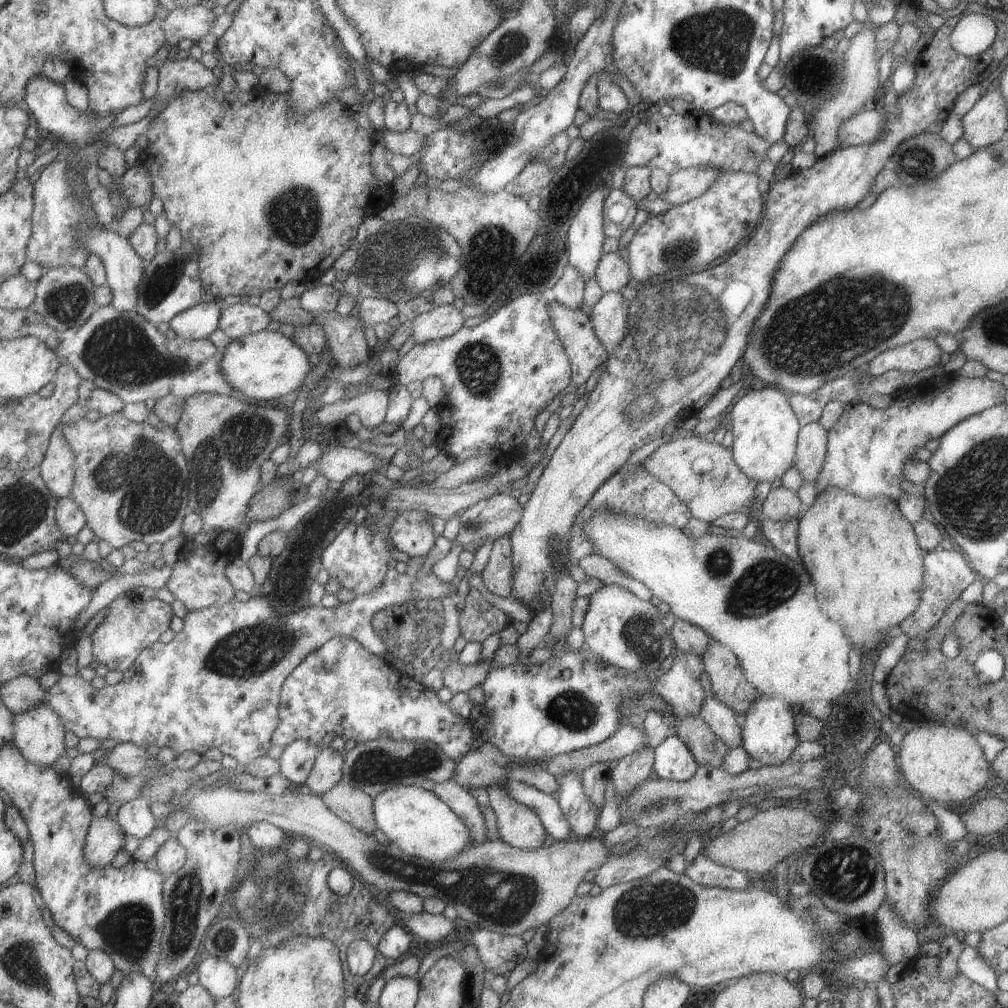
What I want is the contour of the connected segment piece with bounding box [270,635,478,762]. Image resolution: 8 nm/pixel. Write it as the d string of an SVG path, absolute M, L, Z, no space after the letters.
M337 635L333 638L330 638L326 643L323 643L319 648L317 648L317 650L310 652L297 666L295 666L295 668L291 671L291 674L287 675L287 678L281 685L278 701L279 724L273 731L272 737L270 739L272 744L277 744L279 748L283 748L293 741L303 740L309 741L320 751L322 748L329 747L329 743L335 737L343 738L344 741L353 740L353 742L356 742L356 744L385 737L394 741L432 742L434 745L438 746L438 749L444 754L445 757L450 758L453 762L457 762L457 759L465 756L465 753L469 751L471 744L475 742L475 739L478 735L474 730L471 729L468 719L466 720L461 715L451 711L447 702L442 703L439 701L439 699L437 699L435 691L425 688L419 683L418 680L411 678L409 675L405 674L405 672L392 669L380 656L374 655L372 652L364 649L360 642L357 642L357 640L352 639L351 637L346 637L343 635Z

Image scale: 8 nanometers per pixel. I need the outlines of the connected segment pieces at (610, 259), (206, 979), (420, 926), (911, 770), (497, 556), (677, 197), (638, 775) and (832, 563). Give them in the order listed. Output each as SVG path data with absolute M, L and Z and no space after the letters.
M614 252L601 255L593 277L602 293L606 293L618 291L626 286L631 274L628 270L628 264L623 261L618 252Z
M209 955L197 966L198 983L215 1000L232 996L238 988L235 969L227 961Z
M423 911L419 914L403 913L399 916L401 916L401 922L405 924L405 928L410 934L415 934L427 942L443 940L455 928L453 921L445 918L443 913L434 915Z
M920 724L903 735L897 748L897 768L905 784L911 786L919 796L925 794L942 805L969 803L985 791L992 779L991 764L985 761L981 747L964 727Z
M509 538L492 542L487 563L480 571L483 586L487 592L507 597L511 588L512 556Z
M689 167L676 170L668 174L667 188L658 197L673 205L689 203L692 198L703 194L719 173L721 171L711 167Z
M647 745L632 750L617 761L610 771L610 779L614 784L617 798L631 792L649 776L653 761L654 750Z
M829 487L817 493L815 502L805 509L798 521L796 545L799 561L811 577L818 606L822 613L839 623L853 652L873 651L885 636L887 628L898 625L917 607L922 589L924 551L917 544L912 524L905 520L899 507L885 497L870 501L839 487Z

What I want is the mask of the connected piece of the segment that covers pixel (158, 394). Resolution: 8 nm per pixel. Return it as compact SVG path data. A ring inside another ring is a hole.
M112 304L99 307L99 310L83 324L61 332L60 345L55 352L59 355L63 365L76 370L83 380L93 381L100 389L113 391L126 403L145 402L153 398L158 402L163 397L183 400L192 394L213 393L229 396L231 388L219 370L222 353L213 346L209 339L184 339L175 336L169 340L165 333L157 330L157 325L147 320L137 310L121 312Z

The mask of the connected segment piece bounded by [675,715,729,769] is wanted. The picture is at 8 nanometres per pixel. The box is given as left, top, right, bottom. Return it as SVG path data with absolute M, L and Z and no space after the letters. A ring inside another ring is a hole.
M699 715L675 720L676 735L688 746L698 764L719 769L728 746L711 732Z

